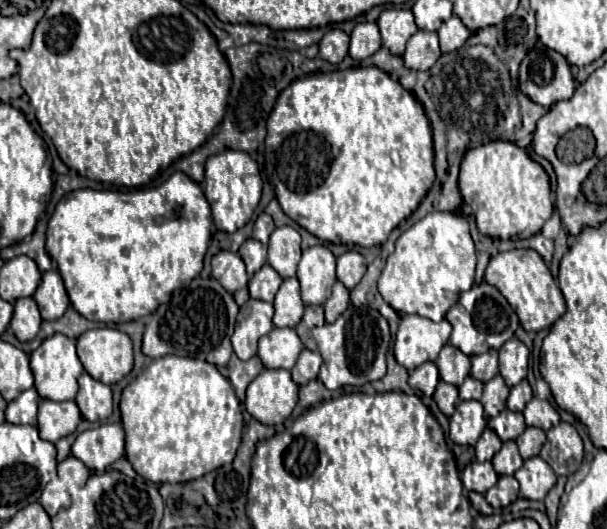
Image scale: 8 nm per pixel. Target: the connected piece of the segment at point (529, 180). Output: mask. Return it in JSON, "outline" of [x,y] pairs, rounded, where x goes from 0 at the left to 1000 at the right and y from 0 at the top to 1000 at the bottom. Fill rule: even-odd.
{"outline":[[[814,265],[771,284],[758,310],[755,352],[764,382],[778,393],[791,442],[807,450],[873,450],[893,435],[913,401],[903,329],[843,268]]]}

